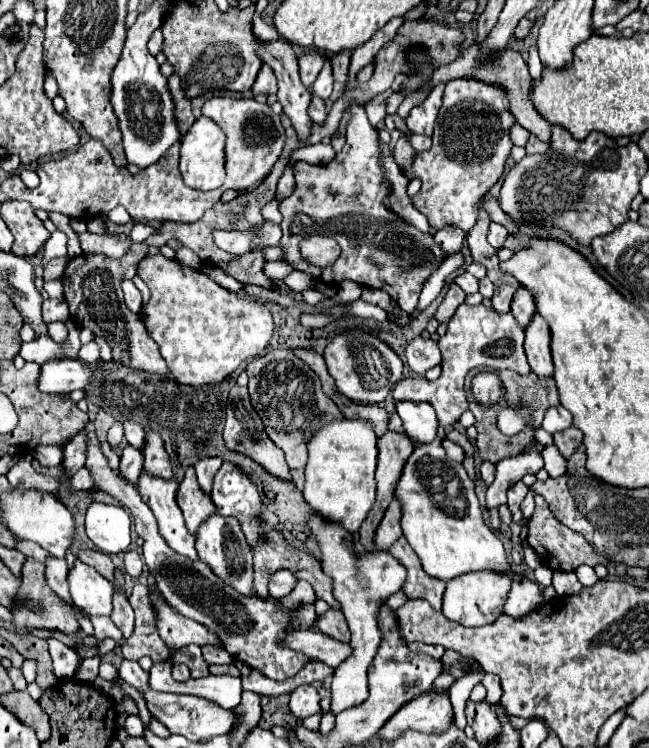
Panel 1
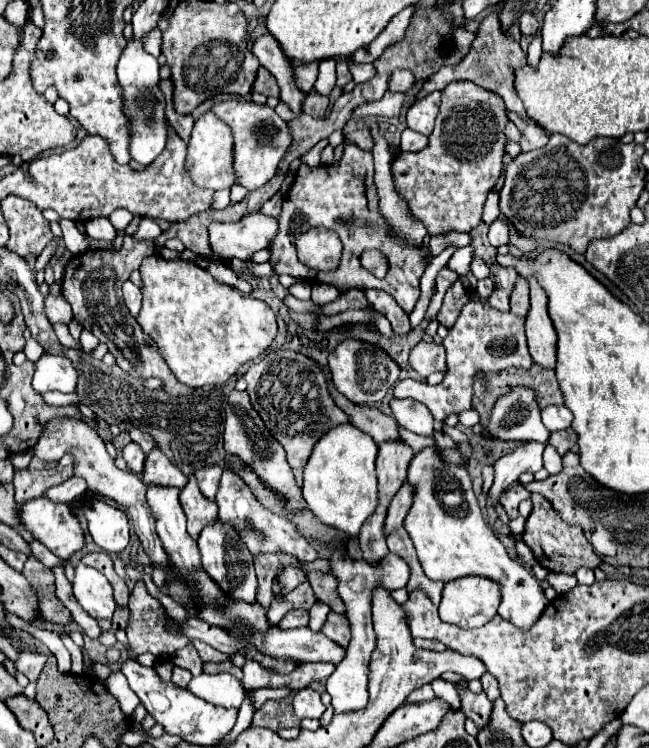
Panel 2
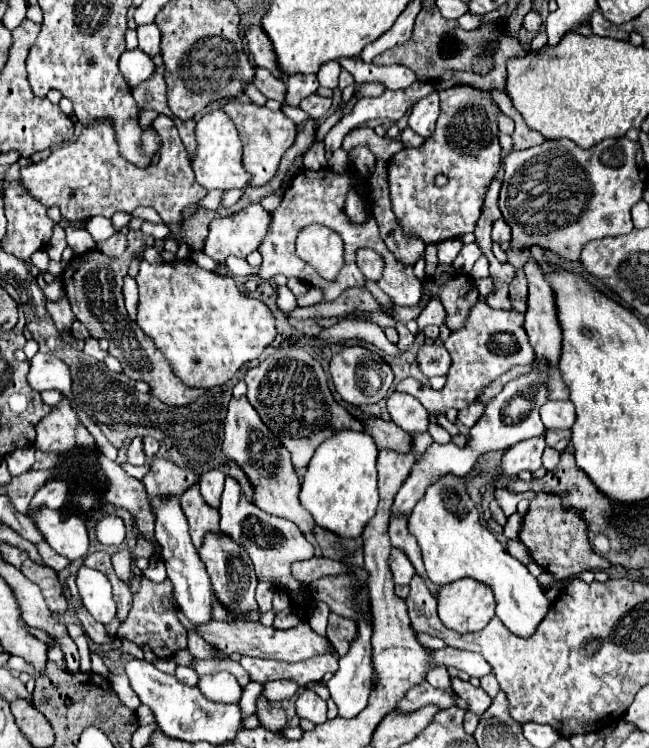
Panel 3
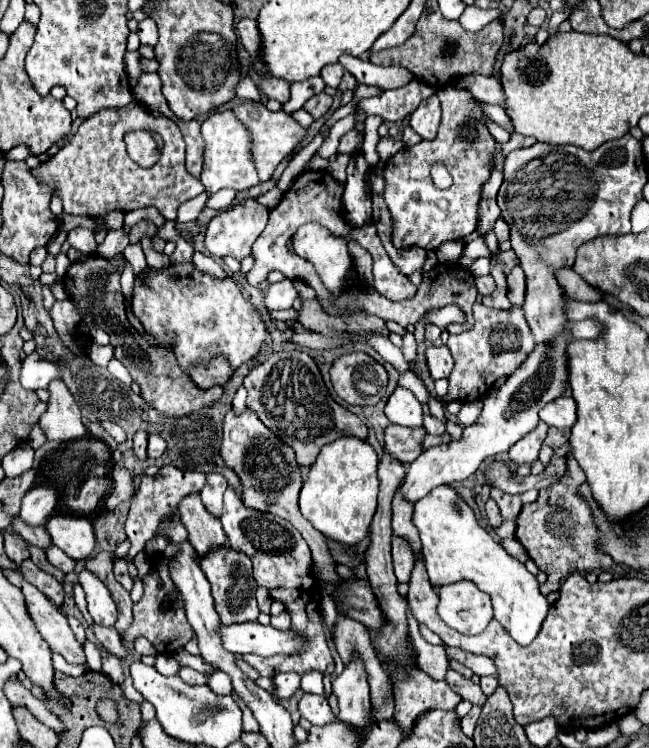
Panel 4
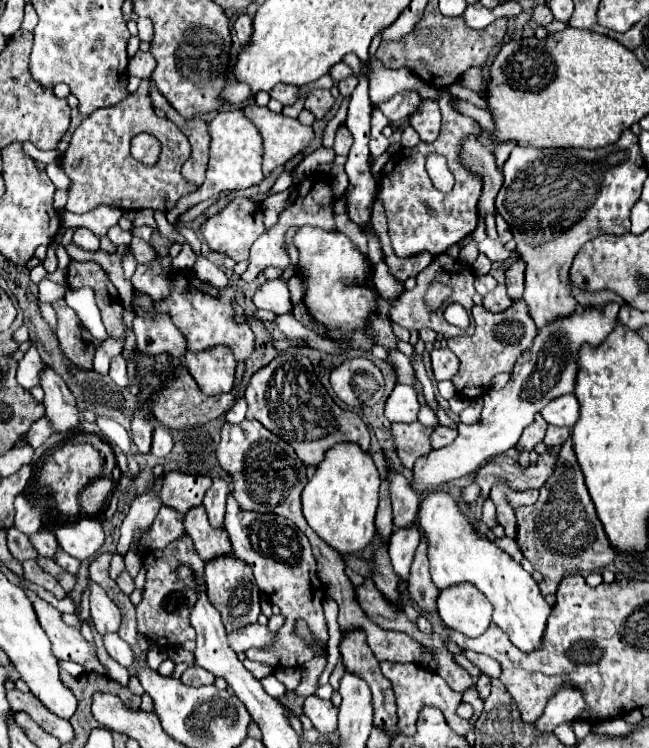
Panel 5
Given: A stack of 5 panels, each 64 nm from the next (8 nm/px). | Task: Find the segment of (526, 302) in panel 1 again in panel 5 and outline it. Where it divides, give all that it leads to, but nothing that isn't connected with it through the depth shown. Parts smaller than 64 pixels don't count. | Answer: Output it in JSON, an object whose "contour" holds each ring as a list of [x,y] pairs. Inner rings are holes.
{"contour":[[[516,260],[506,270],[506,288],[508,288],[508,296],[512,300],[522,298],[522,292],[524,292],[524,270],[526,270],[526,264],[522,260]]]}

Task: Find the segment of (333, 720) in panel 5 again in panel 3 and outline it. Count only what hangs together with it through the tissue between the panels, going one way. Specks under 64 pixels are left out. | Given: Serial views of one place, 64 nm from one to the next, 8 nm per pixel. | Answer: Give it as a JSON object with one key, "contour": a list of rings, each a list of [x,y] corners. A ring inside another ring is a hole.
{"contour":[[[304,688],[296,700],[296,712],[300,718],[306,718],[314,724],[322,724],[322,722],[326,722],[328,708],[326,708],[326,702],[318,694]]]}

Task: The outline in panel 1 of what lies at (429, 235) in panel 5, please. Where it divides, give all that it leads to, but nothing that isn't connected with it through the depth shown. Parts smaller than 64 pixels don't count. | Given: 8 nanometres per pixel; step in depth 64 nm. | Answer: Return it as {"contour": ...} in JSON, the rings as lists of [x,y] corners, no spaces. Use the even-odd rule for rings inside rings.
{"contour":[[[450,80],[446,84],[444,104],[432,134],[432,148],[416,154],[410,168],[402,168],[408,180],[418,178],[422,182],[420,192],[412,196],[412,204],[424,212],[434,230],[456,226],[468,232],[476,224],[478,206],[500,180],[514,146],[508,136],[514,122],[516,118],[508,112],[508,100],[504,100],[500,88],[476,84],[476,80]]]}

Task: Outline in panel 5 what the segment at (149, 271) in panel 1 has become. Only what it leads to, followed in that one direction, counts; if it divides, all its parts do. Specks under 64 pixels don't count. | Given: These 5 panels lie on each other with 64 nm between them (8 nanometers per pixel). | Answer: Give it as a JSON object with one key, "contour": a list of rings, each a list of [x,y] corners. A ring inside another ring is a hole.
{"contour":[[[174,272],[172,274],[172,296],[164,300],[164,304],[156,302],[156,312],[144,312],[142,308],[134,308],[138,316],[156,316],[158,312],[166,312],[172,322],[182,330],[188,340],[188,350],[200,352],[204,348],[212,348],[218,344],[230,346],[234,350],[236,360],[246,360],[254,350],[254,332],[248,322],[234,322],[234,290],[230,286],[216,288],[192,276],[192,272]]]}

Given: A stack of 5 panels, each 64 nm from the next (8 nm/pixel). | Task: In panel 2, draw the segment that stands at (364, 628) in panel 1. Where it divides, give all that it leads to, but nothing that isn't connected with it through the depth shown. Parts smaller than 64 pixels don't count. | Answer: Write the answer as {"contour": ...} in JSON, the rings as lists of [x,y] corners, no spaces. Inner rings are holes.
{"contour":[[[338,550],[330,558],[330,564],[332,564],[332,574],[340,580],[338,592],[340,592],[340,598],[344,600],[344,604],[346,604],[346,616],[348,616],[350,626],[352,626],[352,640],[350,640],[350,646],[346,650],[346,656],[336,666],[334,674],[326,682],[326,690],[332,696],[334,712],[342,714],[342,712],[362,710],[368,702],[368,674],[370,674],[368,664],[370,664],[370,654],[376,648],[374,628],[372,628],[372,618],[370,618],[372,590],[376,586],[384,586],[384,588],[390,588],[390,590],[404,588],[408,578],[410,578],[410,568],[404,560],[400,560],[398,554],[392,554],[392,552],[378,566],[370,566],[368,562],[352,560],[352,558],[348,558],[346,552]]]}

